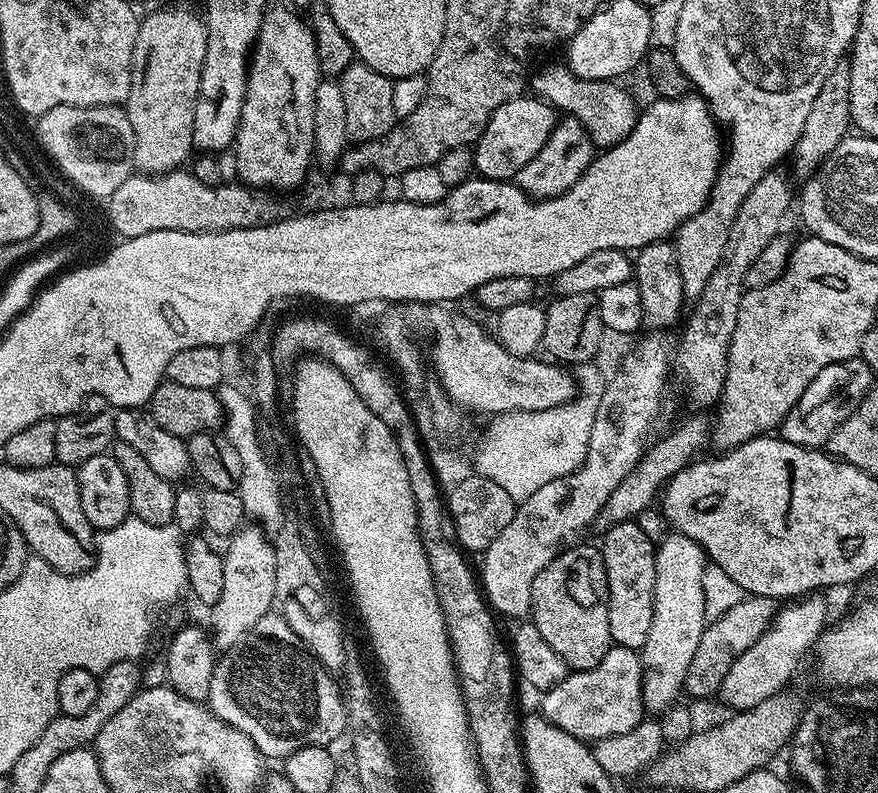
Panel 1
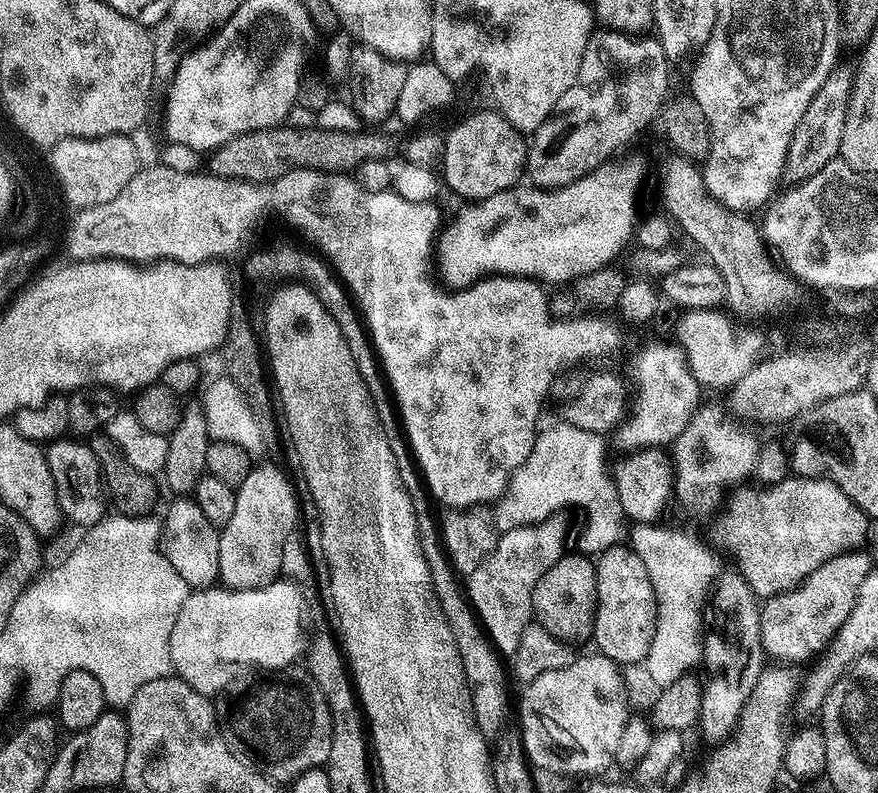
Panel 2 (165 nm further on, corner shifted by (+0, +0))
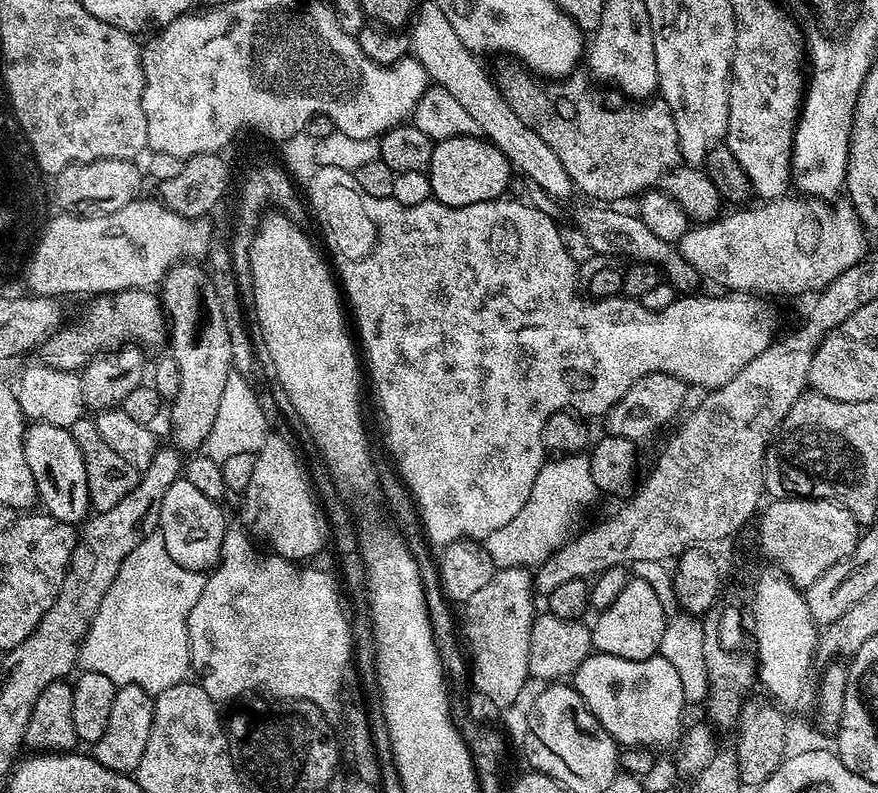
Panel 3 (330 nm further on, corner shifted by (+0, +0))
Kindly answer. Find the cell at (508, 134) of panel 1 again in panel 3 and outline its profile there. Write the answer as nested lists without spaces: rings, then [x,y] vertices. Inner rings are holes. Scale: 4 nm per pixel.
[[[459,136],[437,140],[432,145],[428,167],[432,195],[439,204],[451,208],[470,206],[487,200],[499,200],[508,188],[514,169],[493,144],[480,136]]]

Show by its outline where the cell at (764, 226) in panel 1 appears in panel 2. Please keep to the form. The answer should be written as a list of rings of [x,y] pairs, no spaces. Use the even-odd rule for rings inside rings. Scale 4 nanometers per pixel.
[[[844,62],[837,63],[832,73],[818,86],[818,94],[810,98],[810,106],[806,106],[802,113],[802,119],[798,126],[794,126],[794,138],[790,138],[790,146],[786,150],[784,159],[784,174],[782,177],[785,185],[800,184],[806,178],[814,178],[826,162],[837,159],[842,146],[842,130],[846,126],[846,114],[848,103],[852,93],[852,81],[854,72],[851,67],[847,68]]]

